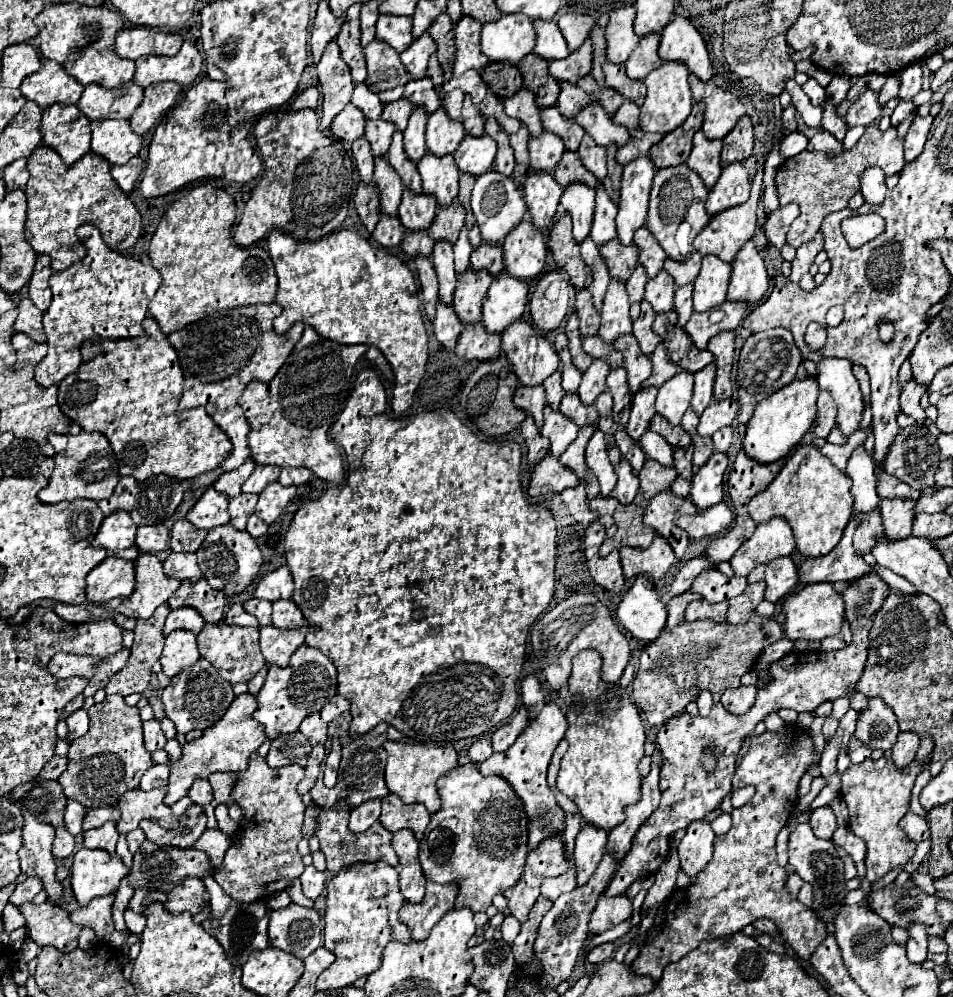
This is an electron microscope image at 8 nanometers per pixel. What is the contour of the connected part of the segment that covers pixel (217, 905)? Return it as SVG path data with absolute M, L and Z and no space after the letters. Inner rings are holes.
M212 875L204 877L204 883L206 883L208 893L210 893L209 907L211 909L211 915L214 919L220 919L228 911L228 905L232 903L232 897L222 891L222 887L212 879Z

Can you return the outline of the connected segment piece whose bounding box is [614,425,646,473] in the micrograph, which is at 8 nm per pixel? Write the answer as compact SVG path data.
M620 425L616 427L614 441L616 441L616 445L618 445L618 449L620 449L622 457L626 457L626 459L630 461L630 465L632 465L634 473L638 473L638 471L640 471L640 467L644 465L644 461L646 461L646 455L644 455L644 451L642 451L642 447L640 447L636 441L632 441L632 439L628 437L626 429L624 429L624 427L620 427Z

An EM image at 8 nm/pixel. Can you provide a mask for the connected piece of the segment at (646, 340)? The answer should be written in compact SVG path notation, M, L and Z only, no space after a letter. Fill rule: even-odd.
M642 301L640 309L642 309L640 317L634 321L634 337L638 339L642 353L650 355L654 351L654 347L660 343L660 335L656 335L652 331L652 321L654 321L656 313L652 311L652 305L648 301Z

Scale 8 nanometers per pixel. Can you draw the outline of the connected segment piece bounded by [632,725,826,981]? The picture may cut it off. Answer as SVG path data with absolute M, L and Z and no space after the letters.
M796 725L782 733L766 731L760 737L750 737L750 747L736 767L732 787L754 785L756 793L744 807L732 811L732 829L714 839L714 855L704 871L696 875L696 881L672 891L666 899L660 933L640 947L640 955L632 963L636 975L658 981L668 963L694 951L700 941L738 933L756 919L772 919L786 943L802 959L810 959L824 939L826 927L808 907L794 901L784 891L786 873L776 863L776 835L794 811L798 781L818 759L810 733Z

